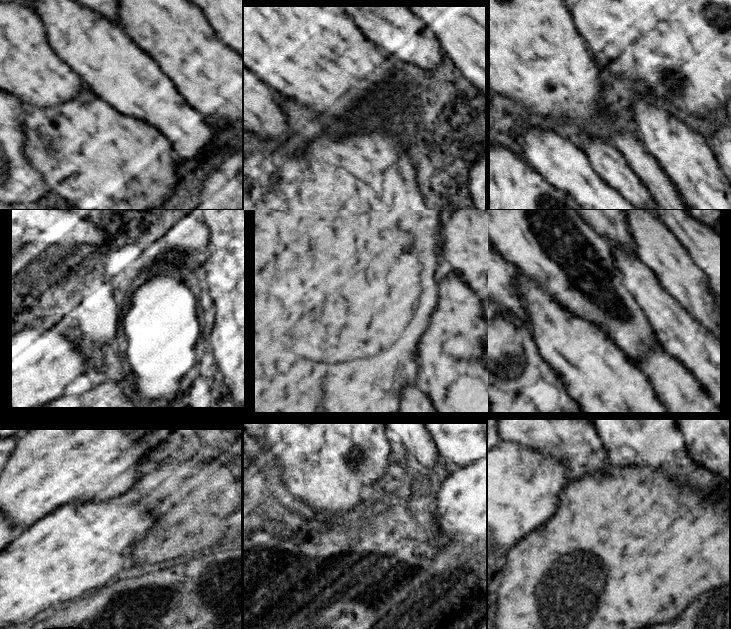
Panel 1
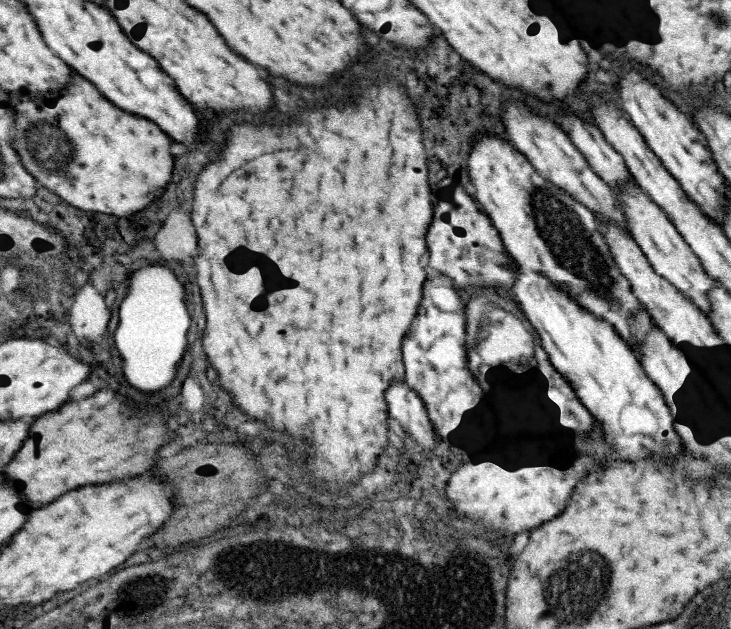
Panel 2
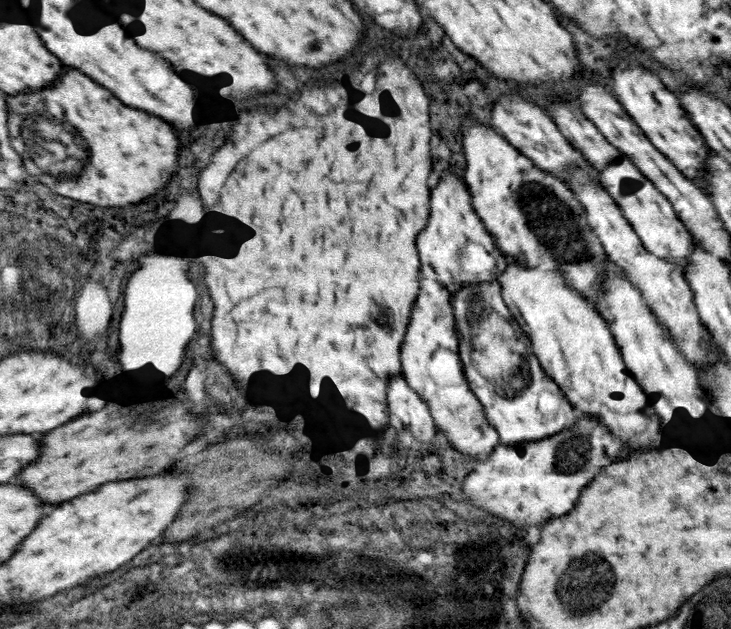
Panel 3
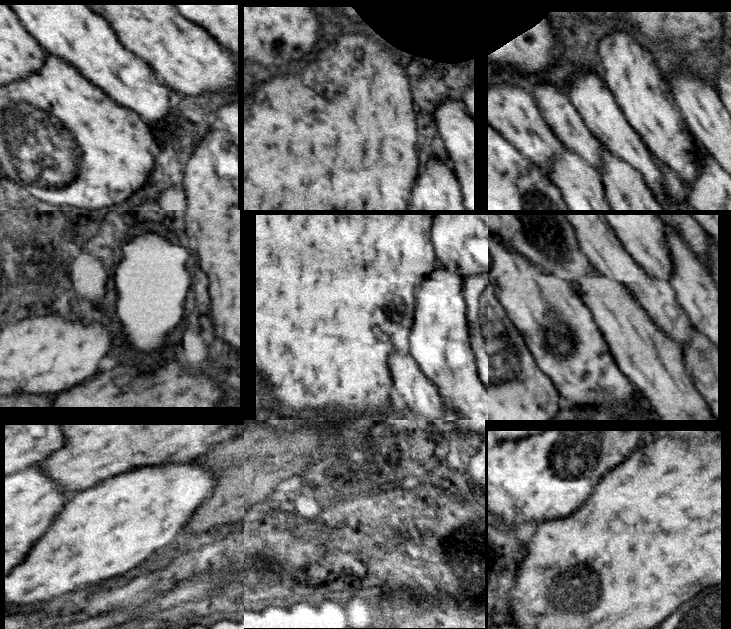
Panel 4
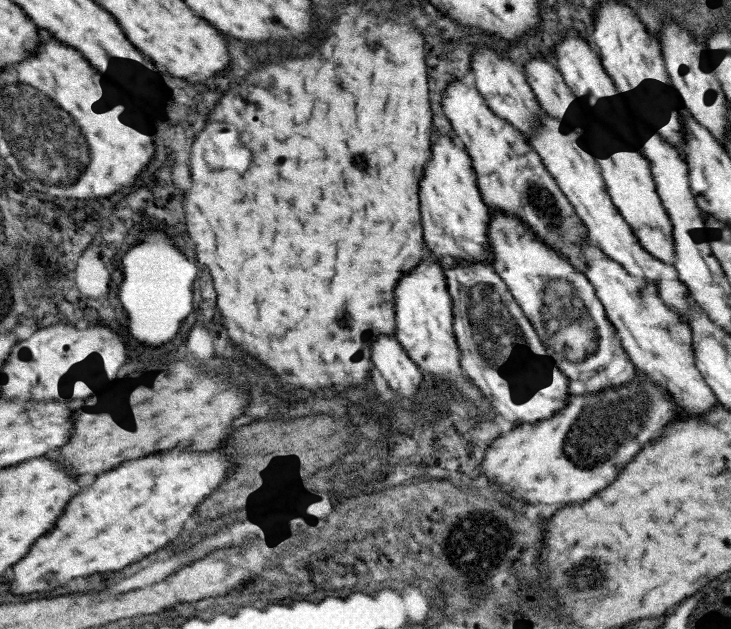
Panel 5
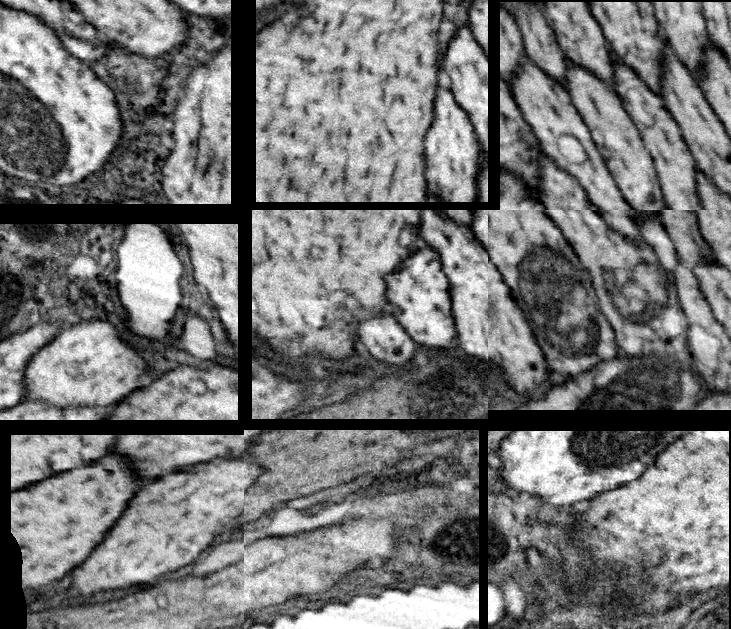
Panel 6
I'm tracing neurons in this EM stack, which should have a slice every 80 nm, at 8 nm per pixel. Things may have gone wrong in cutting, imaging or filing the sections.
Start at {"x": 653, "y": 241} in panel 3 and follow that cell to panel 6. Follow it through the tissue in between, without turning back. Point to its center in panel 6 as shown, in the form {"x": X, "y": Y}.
{"x": 616, "y": 137}

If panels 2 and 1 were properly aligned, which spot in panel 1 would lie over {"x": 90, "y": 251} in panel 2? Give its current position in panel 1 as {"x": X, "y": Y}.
{"x": 101, "y": 239}

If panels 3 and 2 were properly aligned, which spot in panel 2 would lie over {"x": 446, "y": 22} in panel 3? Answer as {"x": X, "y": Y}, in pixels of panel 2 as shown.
{"x": 438, "y": 16}

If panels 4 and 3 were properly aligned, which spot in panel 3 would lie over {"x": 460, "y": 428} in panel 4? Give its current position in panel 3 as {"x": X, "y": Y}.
{"x": 466, "y": 442}

